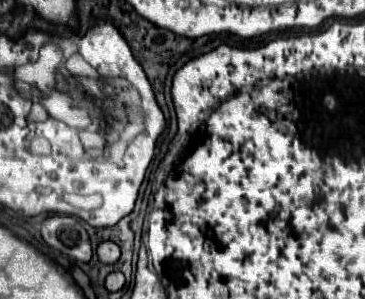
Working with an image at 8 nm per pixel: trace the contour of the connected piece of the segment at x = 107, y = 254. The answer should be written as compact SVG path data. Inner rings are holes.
M112 241L100 243L96 253L98 253L100 263L104 263L104 265L114 265L120 259L120 247L116 243L112 243Z

